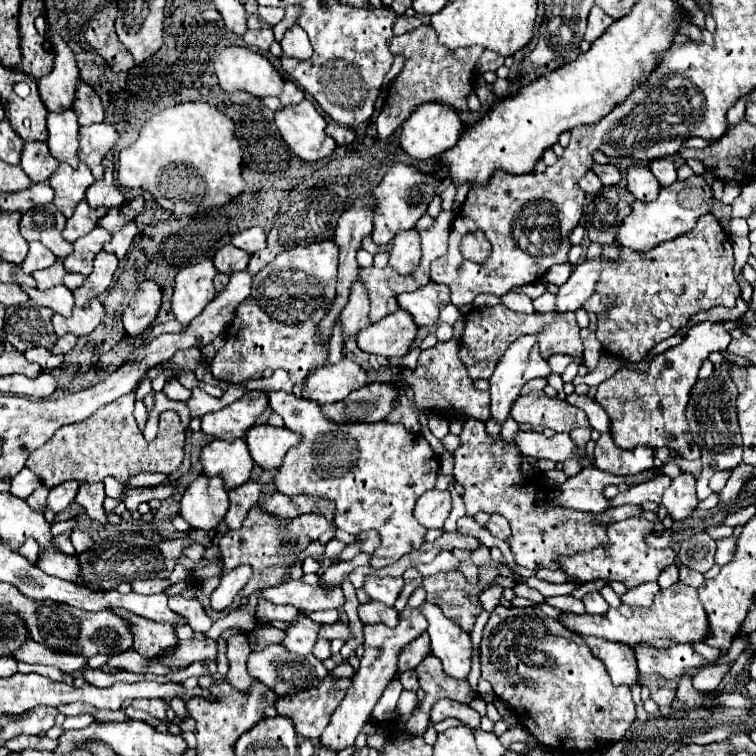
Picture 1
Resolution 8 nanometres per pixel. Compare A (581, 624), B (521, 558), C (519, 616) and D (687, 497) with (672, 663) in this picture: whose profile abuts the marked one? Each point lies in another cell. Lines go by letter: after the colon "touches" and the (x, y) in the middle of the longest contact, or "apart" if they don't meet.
A: touches (661, 648)
B: apart
C: apart
D: apart

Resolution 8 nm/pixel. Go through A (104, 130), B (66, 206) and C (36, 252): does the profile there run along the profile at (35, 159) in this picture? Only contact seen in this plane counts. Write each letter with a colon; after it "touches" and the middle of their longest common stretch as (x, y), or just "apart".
A: apart
B: touches (53, 171)
C: apart

